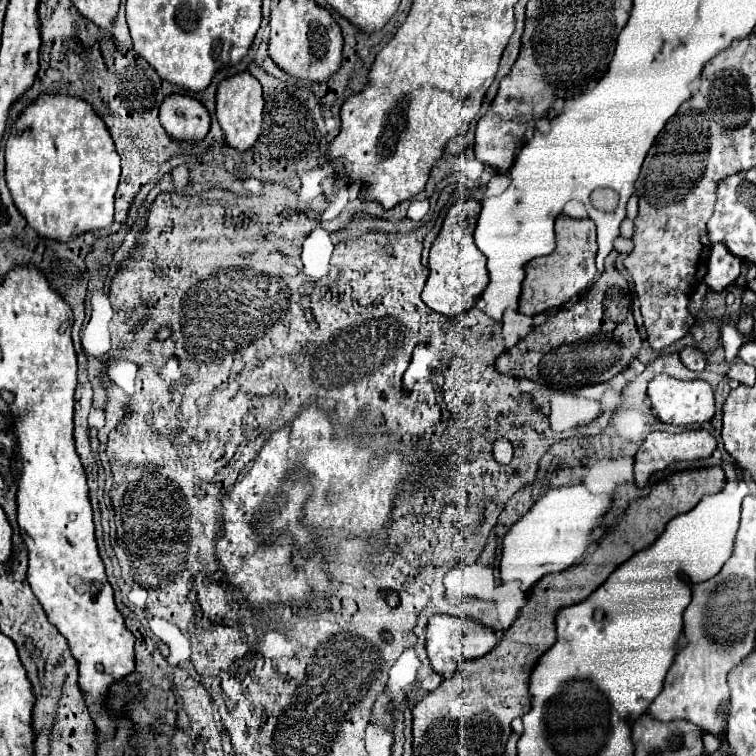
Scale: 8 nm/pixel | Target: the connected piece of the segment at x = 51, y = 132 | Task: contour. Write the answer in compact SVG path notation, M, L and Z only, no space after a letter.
M42 94L30 102L6 142L6 184L20 214L40 236L68 242L82 232L106 228L114 220L114 194L120 178L120 156L102 118L80 98L66 94Z

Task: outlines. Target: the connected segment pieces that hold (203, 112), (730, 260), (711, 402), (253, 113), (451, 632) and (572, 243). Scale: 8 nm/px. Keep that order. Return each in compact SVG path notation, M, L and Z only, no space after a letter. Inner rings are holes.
M170 94L160 106L160 122L174 140L198 142L210 130L210 114L206 106L184 94Z
M714 244L708 256L708 274L704 278L706 286L714 292L722 292L730 284L736 282L742 270L742 260L734 258L726 246Z
M658 374L650 384L648 384L648 398L652 402L654 412L662 422L676 424L676 426L686 426L686 424L702 424L710 422L712 416L716 414L716 400L714 400L714 390L706 380L692 380L692 382L682 382L666 374Z
M250 72L234 74L234 76L230 76L230 78L226 78L218 84L216 116L218 116L218 122L224 130L228 146L244 152L256 142L256 138L260 134L260 128L262 128L262 110L264 110L262 88L260 88L260 82Z
M436 614L436 616L428 618L424 634L426 634L426 654L432 664L432 670L436 674L440 674L442 678L452 676L464 662L482 658L498 644L494 630L490 630L474 620L460 620L456 616L438 616Z
M560 214L556 218L556 250L548 256L534 258L526 264L526 278L522 282L522 296L520 296L520 312L526 316L542 314L550 308L560 308L562 304L570 302L580 292L588 290L596 276L596 226L592 220L574 220L570 216Z

